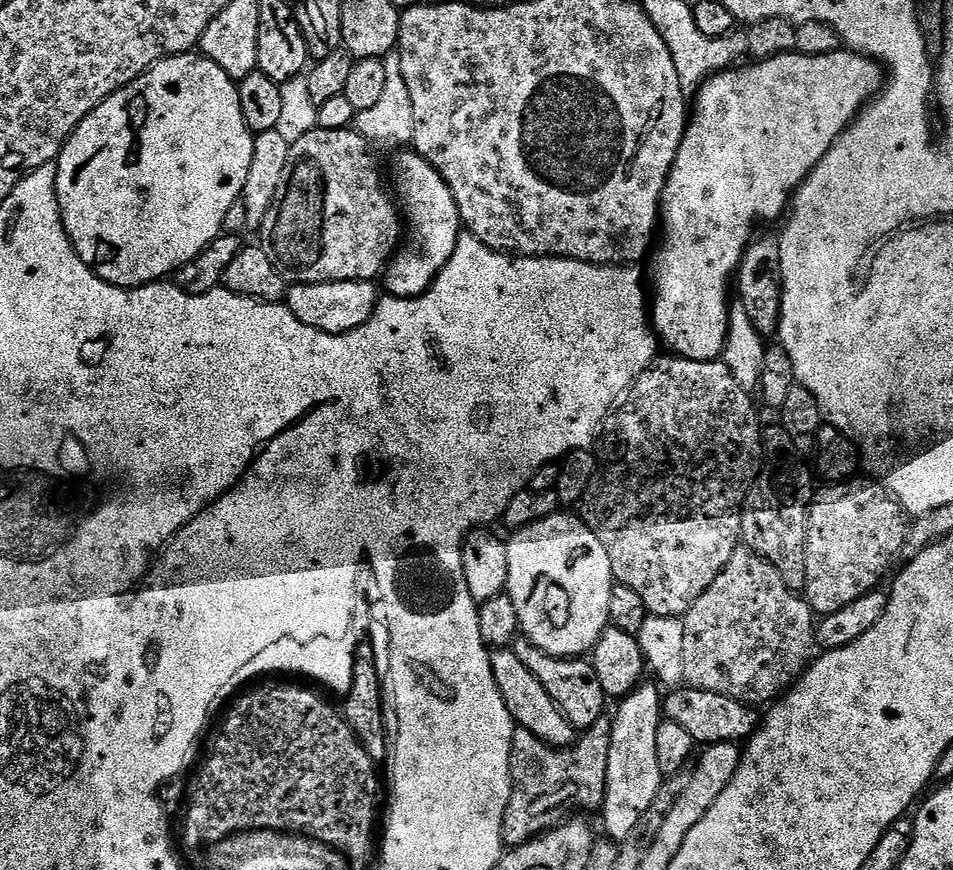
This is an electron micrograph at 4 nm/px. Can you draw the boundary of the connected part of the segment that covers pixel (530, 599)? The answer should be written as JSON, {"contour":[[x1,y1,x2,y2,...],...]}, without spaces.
{"contour":[[555,514,544,520,513,531,507,541,507,596,518,610,518,622,523,639,551,656,583,657,591,653,604,629,610,624,610,590,614,583,610,558,602,542,584,524,579,515]]}

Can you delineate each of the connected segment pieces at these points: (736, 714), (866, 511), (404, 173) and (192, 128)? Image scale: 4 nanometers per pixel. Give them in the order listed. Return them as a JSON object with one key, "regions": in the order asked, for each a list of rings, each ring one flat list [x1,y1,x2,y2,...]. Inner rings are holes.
{"regions":[[[681,686,673,688,663,697,662,716,670,722,678,722,696,740,697,745,734,744,747,741,758,727,758,715,755,707,714,694,706,690]],[[879,482,856,483,833,483,813,499,808,510,806,582,802,592,820,618,850,606,867,592,877,591,880,579,908,543,910,520,900,501]],[[414,150,397,152,400,153,392,164,392,180,396,183,394,196,399,211,406,221,406,235,386,269,383,291,398,298,414,298,422,295,436,281,436,275,446,262,450,262,462,234,462,225,454,194,450,194,450,186,446,186,442,174]],[[185,54,183,56,167,56,159,60,152,68,144,72,133,84,119,88,110,98,103,100,86,119,73,130,72,135,60,151,56,165,56,193,60,203,60,213,66,234,72,240,74,250,86,262,97,276,107,284,119,288,141,288,144,284,155,284,171,277,186,262,190,262,214,238,224,232,223,222,236,200,241,199,246,186,246,174,250,174,250,162,254,154,254,133,248,129,242,118,242,106,238,102,237,81,231,80,210,58,202,54]]]}

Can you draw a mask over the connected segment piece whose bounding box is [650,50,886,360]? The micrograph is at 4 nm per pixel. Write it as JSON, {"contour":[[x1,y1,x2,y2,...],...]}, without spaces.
{"contour":[[797,50,780,53,768,60,749,62,745,68,732,66,723,72,709,77,695,93,696,108,691,113,687,128,684,129,682,146,674,158,674,166,668,175,664,187,662,201,662,236,664,232,664,249,660,252,660,265,656,268,656,304,651,305,650,320,654,331,661,341,664,340,672,347,675,355,685,360,720,360,724,355,724,342,728,339,728,324,730,321,730,307,728,308,728,279,735,277,740,271,740,263,744,258,744,251,757,235,756,223,759,220,776,220,787,213,790,201,799,188,800,183,826,158,826,150,834,146,836,139,841,136,852,121,864,111,866,105,880,95,885,83,886,72,877,61,871,60,851,50,841,50,834,54,820,54,807,56]]}

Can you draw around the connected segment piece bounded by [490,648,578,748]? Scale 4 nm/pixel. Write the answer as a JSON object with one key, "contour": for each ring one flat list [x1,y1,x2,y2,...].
{"contour":[[497,648,491,653,492,669,494,670,494,682,502,694,502,702,506,702,506,710,510,710,513,721,519,727,530,730,542,742,546,742,552,748,571,748,578,739,578,730,558,710,558,706,546,694,542,682,522,666,518,654,512,648]]}

